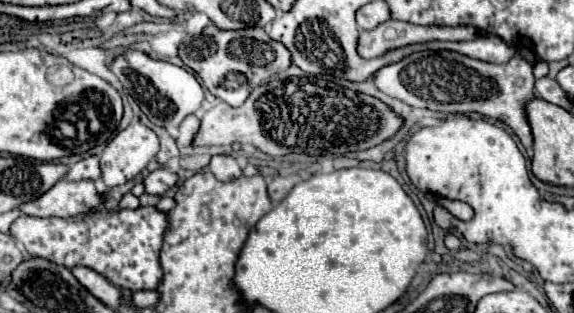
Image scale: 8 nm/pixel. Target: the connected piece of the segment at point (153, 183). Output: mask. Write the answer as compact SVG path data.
M158 168L158 170L150 172L150 174L144 178L144 192L146 192L146 194L158 194L158 196L162 196L162 194L168 192L176 182L178 182L176 174L168 172L166 168Z

